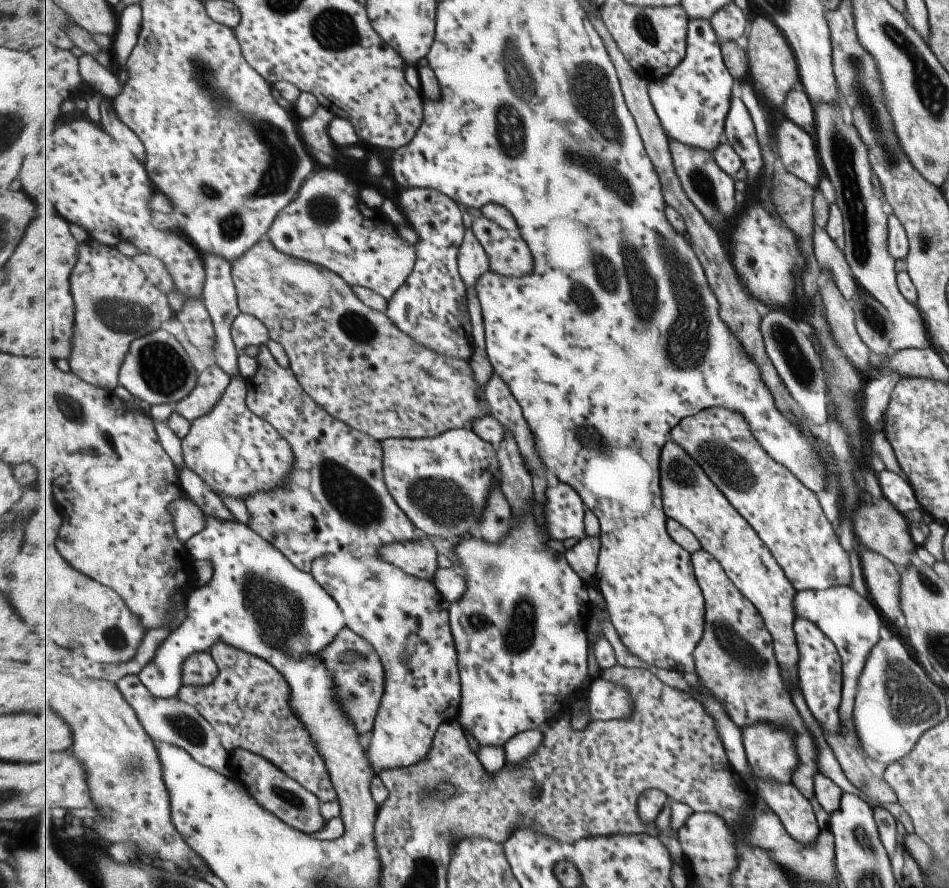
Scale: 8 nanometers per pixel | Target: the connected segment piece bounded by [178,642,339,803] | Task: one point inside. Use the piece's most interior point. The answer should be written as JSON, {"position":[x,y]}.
{"position":[249,704]}

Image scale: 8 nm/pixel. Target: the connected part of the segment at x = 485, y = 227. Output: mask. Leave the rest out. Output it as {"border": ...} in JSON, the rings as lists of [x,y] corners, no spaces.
{"border":[[[483,215],[475,218],[475,236],[491,260],[490,270],[501,276],[529,276],[535,270],[533,253],[519,230],[507,230]]]}

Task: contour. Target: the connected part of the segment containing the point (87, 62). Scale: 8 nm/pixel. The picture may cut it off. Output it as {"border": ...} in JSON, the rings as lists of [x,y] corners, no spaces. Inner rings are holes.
{"border":[[[90,53],[78,57],[79,74],[92,91],[99,92],[104,98],[114,98],[121,90],[117,77],[105,69]]]}

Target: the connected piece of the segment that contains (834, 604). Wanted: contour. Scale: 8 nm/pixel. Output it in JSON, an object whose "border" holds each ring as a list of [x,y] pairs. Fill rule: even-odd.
{"border":[[[832,586],[825,590],[802,590],[798,591],[795,596],[795,614],[799,618],[807,618],[809,622],[815,623],[815,626],[819,627],[819,630],[823,631],[823,634],[830,638],[831,642],[838,649],[839,658],[842,658],[842,669],[843,669],[843,688],[842,688],[842,704],[839,706],[839,724],[843,724],[845,732],[841,734],[843,738],[853,738],[857,740],[855,736],[855,730],[853,730],[853,720],[851,720],[853,703],[855,693],[857,690],[857,677],[863,668],[863,663],[867,654],[877,641],[879,640],[879,627],[881,626],[881,616],[875,609],[875,606],[870,600],[861,597],[855,590],[848,586]]]}

